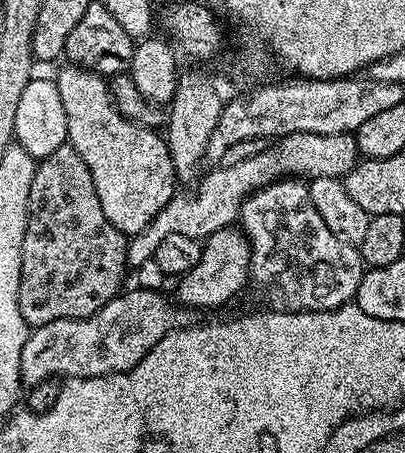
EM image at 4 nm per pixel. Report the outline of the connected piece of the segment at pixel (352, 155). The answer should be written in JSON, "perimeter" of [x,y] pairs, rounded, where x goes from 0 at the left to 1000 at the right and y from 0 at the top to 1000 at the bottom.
{"perimeter":[[[867,294],[711,296],[659,316],[654,331],[625,349],[583,358],[583,366],[521,369],[528,373],[511,389],[506,382],[477,419],[449,419],[459,424],[432,428],[365,501],[314,532],[314,585],[331,596],[356,587],[356,578],[378,572],[385,545],[420,517],[457,517],[464,525],[499,530],[533,508],[570,501],[590,483],[607,435],[640,424],[652,411],[699,393],[753,393],[758,400],[780,393],[852,393],[886,351],[884,313]]]}

